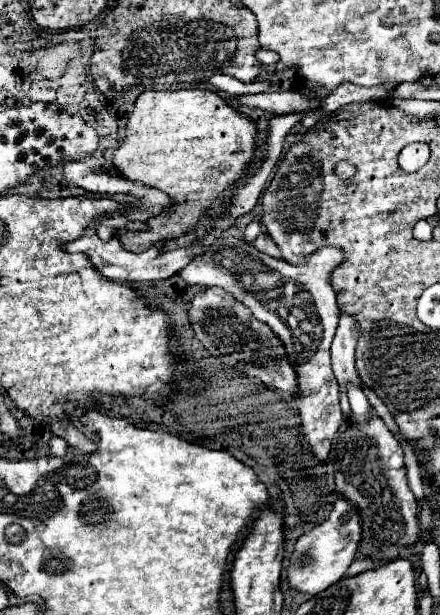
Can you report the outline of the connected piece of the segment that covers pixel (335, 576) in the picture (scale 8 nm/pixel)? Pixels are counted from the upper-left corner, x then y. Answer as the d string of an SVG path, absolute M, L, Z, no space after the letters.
M339 497L327 521L323 521L321 525L313 527L311 531L303 533L297 539L295 549L291 553L289 569L287 569L289 585L307 595L317 595L325 591L347 573L349 565L355 559L359 541L361 541L361 519L357 515L357 509L347 499Z

